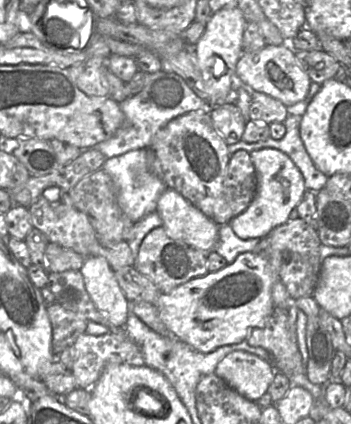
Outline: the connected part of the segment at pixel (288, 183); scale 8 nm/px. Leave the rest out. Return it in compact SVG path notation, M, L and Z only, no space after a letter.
M261 149L254 150L249 155L256 171L256 194L248 208L230 221L230 226L235 234L243 240L267 237L276 227L286 223L291 211L295 209L307 191L302 173L285 153L276 149Z

